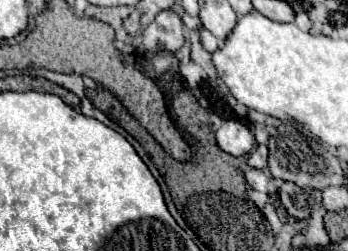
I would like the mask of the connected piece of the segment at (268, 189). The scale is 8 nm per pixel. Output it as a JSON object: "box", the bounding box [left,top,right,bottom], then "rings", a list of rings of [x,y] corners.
{"box":[248,171,276,193],"rings":[[[248,171],[248,183],[252,185],[252,189],[264,191],[264,193],[276,193],[276,185],[274,179],[262,171]]]}

